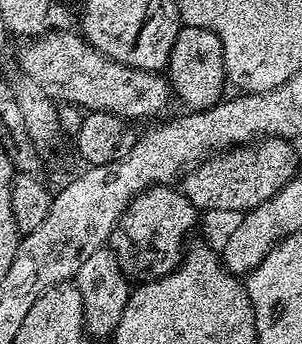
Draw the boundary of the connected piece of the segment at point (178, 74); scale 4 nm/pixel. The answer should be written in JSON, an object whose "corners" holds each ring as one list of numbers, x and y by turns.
{"corners":[[181,25,178,40,167,47,168,70,166,77,173,95,185,102,189,111,208,110,225,97,226,79,224,76,224,53,222,40,206,28]]}

